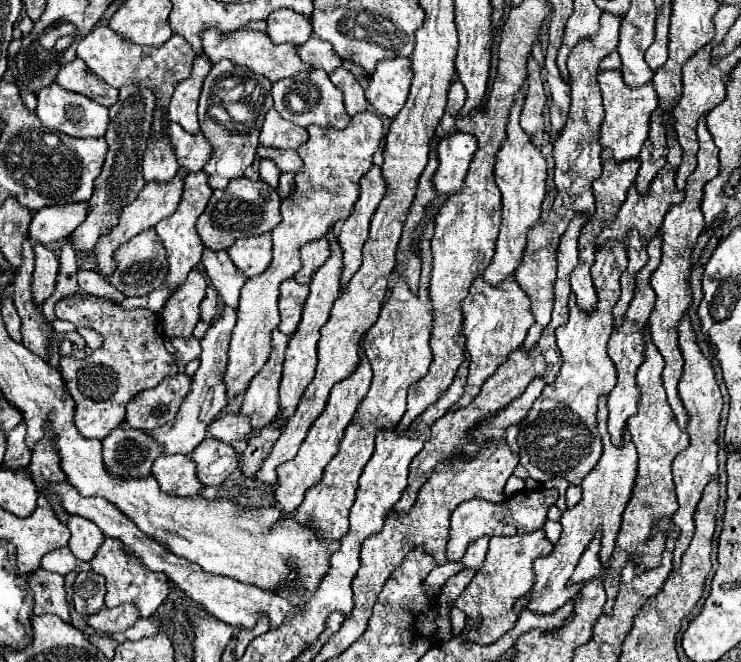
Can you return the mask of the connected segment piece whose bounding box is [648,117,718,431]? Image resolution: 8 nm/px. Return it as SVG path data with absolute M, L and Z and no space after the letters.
M704 117L698 123L698 143L700 143L700 149L696 153L698 165L686 181L684 201L680 205L674 205L668 211L668 215L664 217L664 223L660 227L660 231L662 231L662 263L658 265L658 269L654 271L654 275L650 279L650 285L656 293L656 305L654 305L652 315L648 319L648 329L650 329L652 343L658 347L660 355L664 357L666 365L664 365L664 371L662 371L662 381L664 381L664 389L666 389L666 395L668 395L668 403L670 403L682 431L686 431L686 427L688 427L688 415L686 415L686 409L682 407L680 395L676 393L678 379L682 377L682 367L684 367L682 351L678 347L678 323L682 321L682 315L686 313L688 305L692 303L692 291L690 291L692 263L690 263L690 259L692 259L692 251L696 247L698 237L704 231L704 217L702 217L702 211L700 211L702 189L712 177L718 175L718 147L714 145L712 135L708 133L708 129L704 125Z

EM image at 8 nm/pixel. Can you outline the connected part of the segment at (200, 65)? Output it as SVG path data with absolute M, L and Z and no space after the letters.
M198 55L194 59L192 75L186 81L176 85L174 95L170 99L170 105L168 105L168 119L174 121L174 123L180 123L190 133L198 133L200 131L196 107L198 107L202 83L204 83L206 75L210 73L210 67L212 65L206 59L206 55Z

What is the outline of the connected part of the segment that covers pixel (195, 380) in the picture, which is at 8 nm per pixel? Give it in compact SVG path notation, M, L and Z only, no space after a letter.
M224 305L222 315L212 321L210 329L206 331L204 339L200 341L200 345L202 345L200 367L198 367L198 371L192 377L190 393L184 397L184 401L182 401L176 417L170 423L166 423L166 425L150 431L150 435L160 445L166 447L166 453L182 453L182 455L192 453L194 447L206 437L206 427L210 425L210 421L228 405L226 389L224 389L224 383L222 383L222 373L226 369L228 343L230 343L230 333L232 333L234 325L236 325L236 311L230 305Z

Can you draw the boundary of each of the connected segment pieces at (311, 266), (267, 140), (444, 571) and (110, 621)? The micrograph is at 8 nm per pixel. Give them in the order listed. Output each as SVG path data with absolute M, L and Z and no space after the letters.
M322 237L322 239L316 239L308 245L304 245L300 249L300 259L302 259L302 269L294 275L294 279L302 285L306 285L310 281L310 275L330 257L330 251L328 251L328 239Z
M274 109L266 113L260 129L260 145L274 149L298 149L308 139L306 129L282 119Z
M452 561L452 563L446 563L442 567L436 567L434 571L430 571L430 575L426 577L424 581L424 589L426 589L426 595L428 597L436 597L438 591L442 589L442 585L446 583L448 577L452 577L456 571L460 571L462 565L460 561Z
M118 605L114 609L102 609L90 617L86 617L86 623L98 631L98 633L108 633L108 635L116 635L116 633L124 633L126 629L130 629L136 619L138 619L138 611L134 605Z

